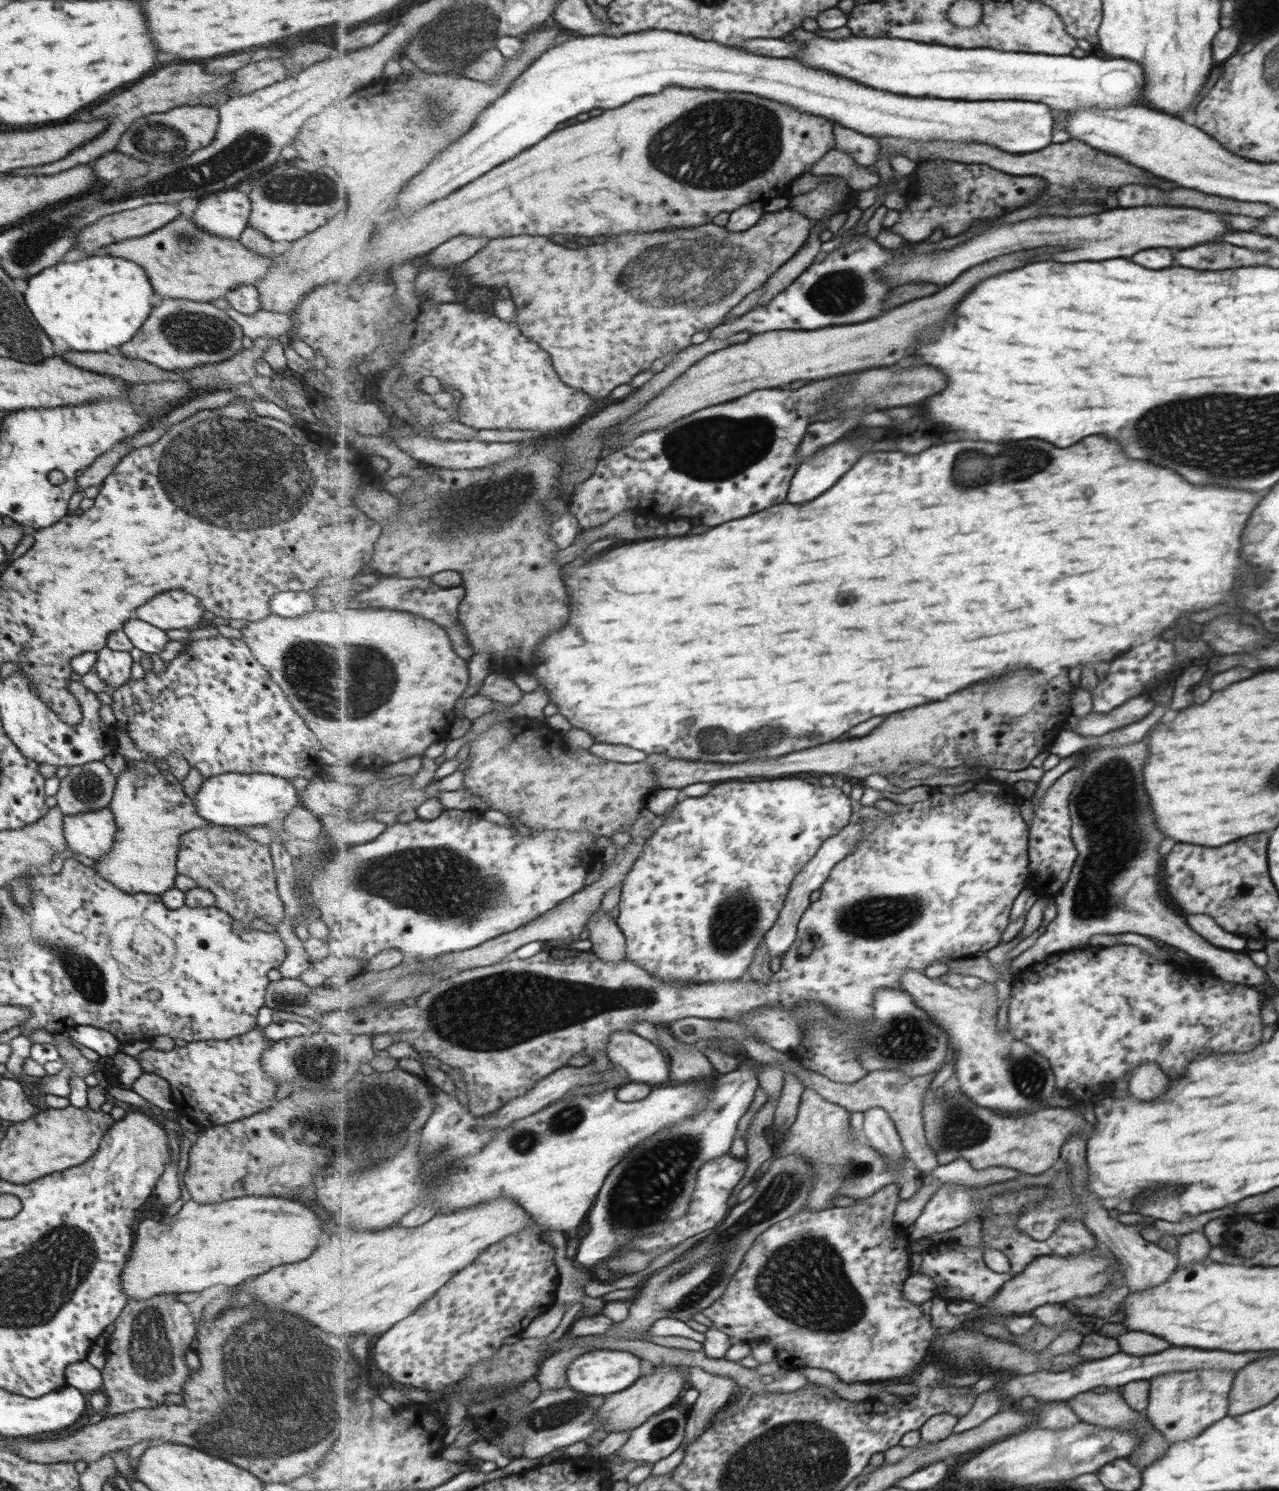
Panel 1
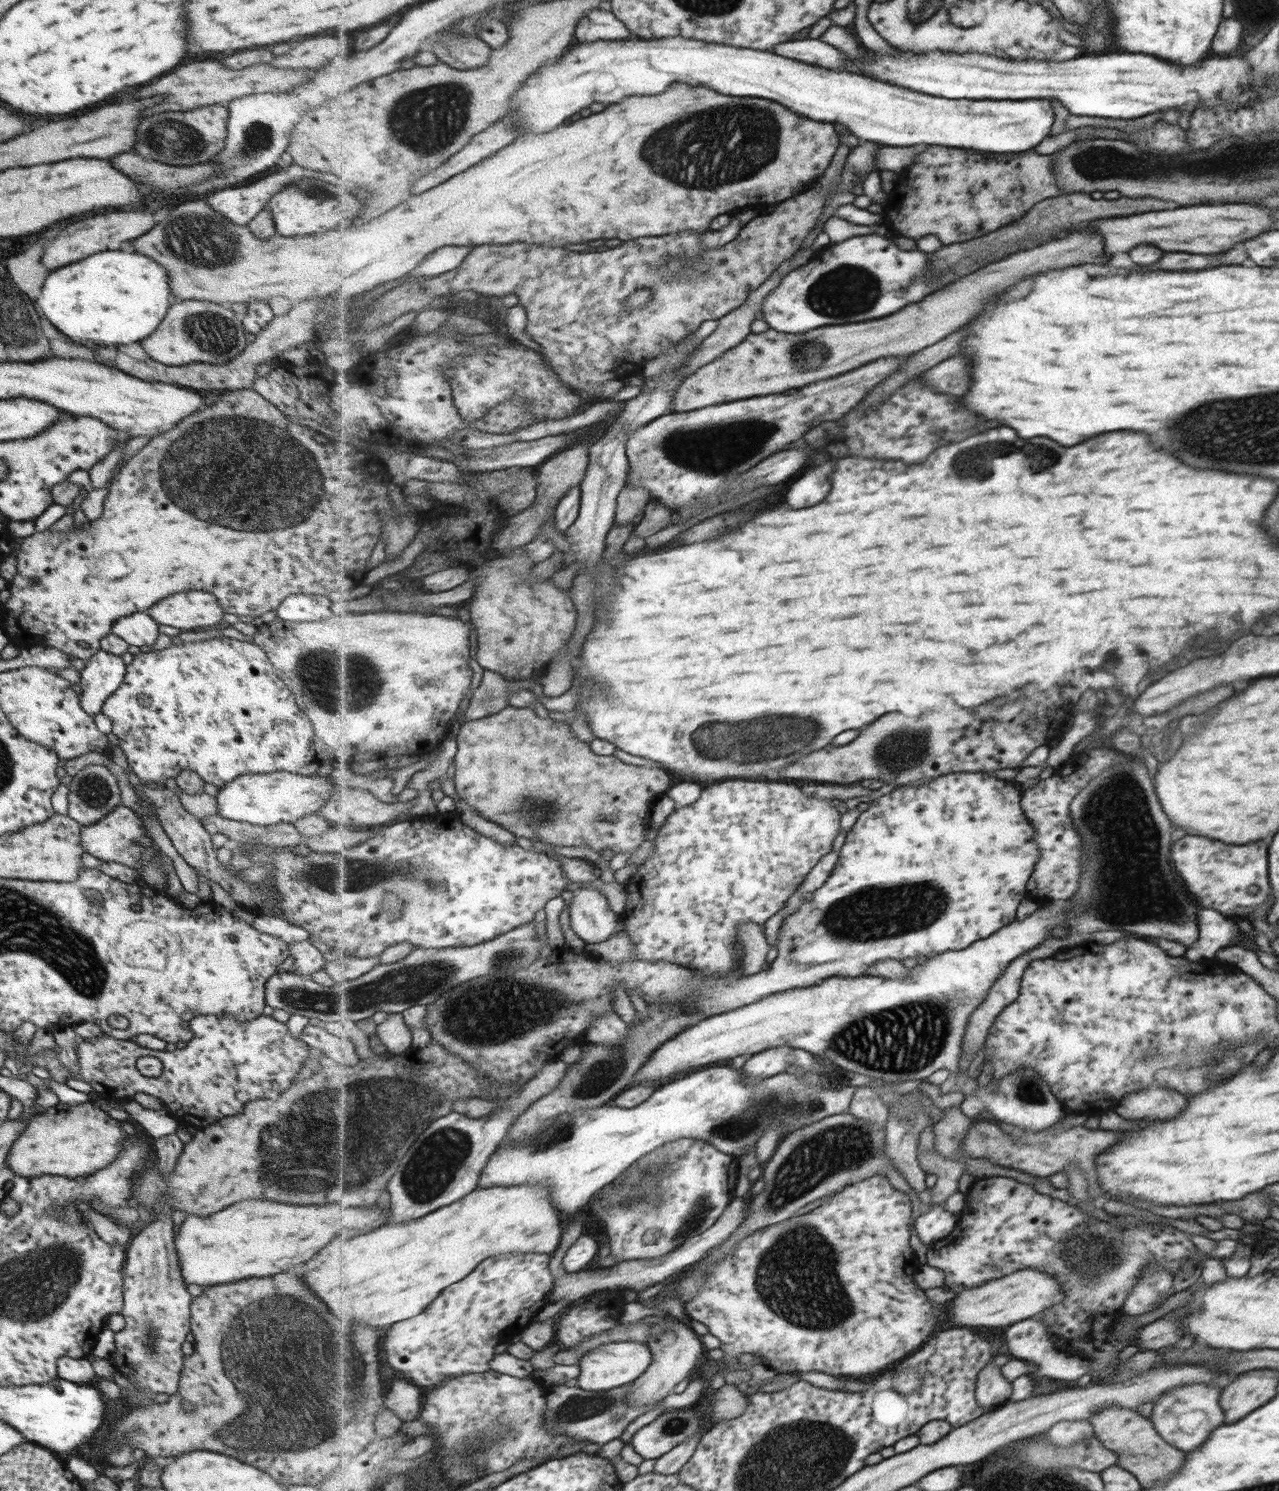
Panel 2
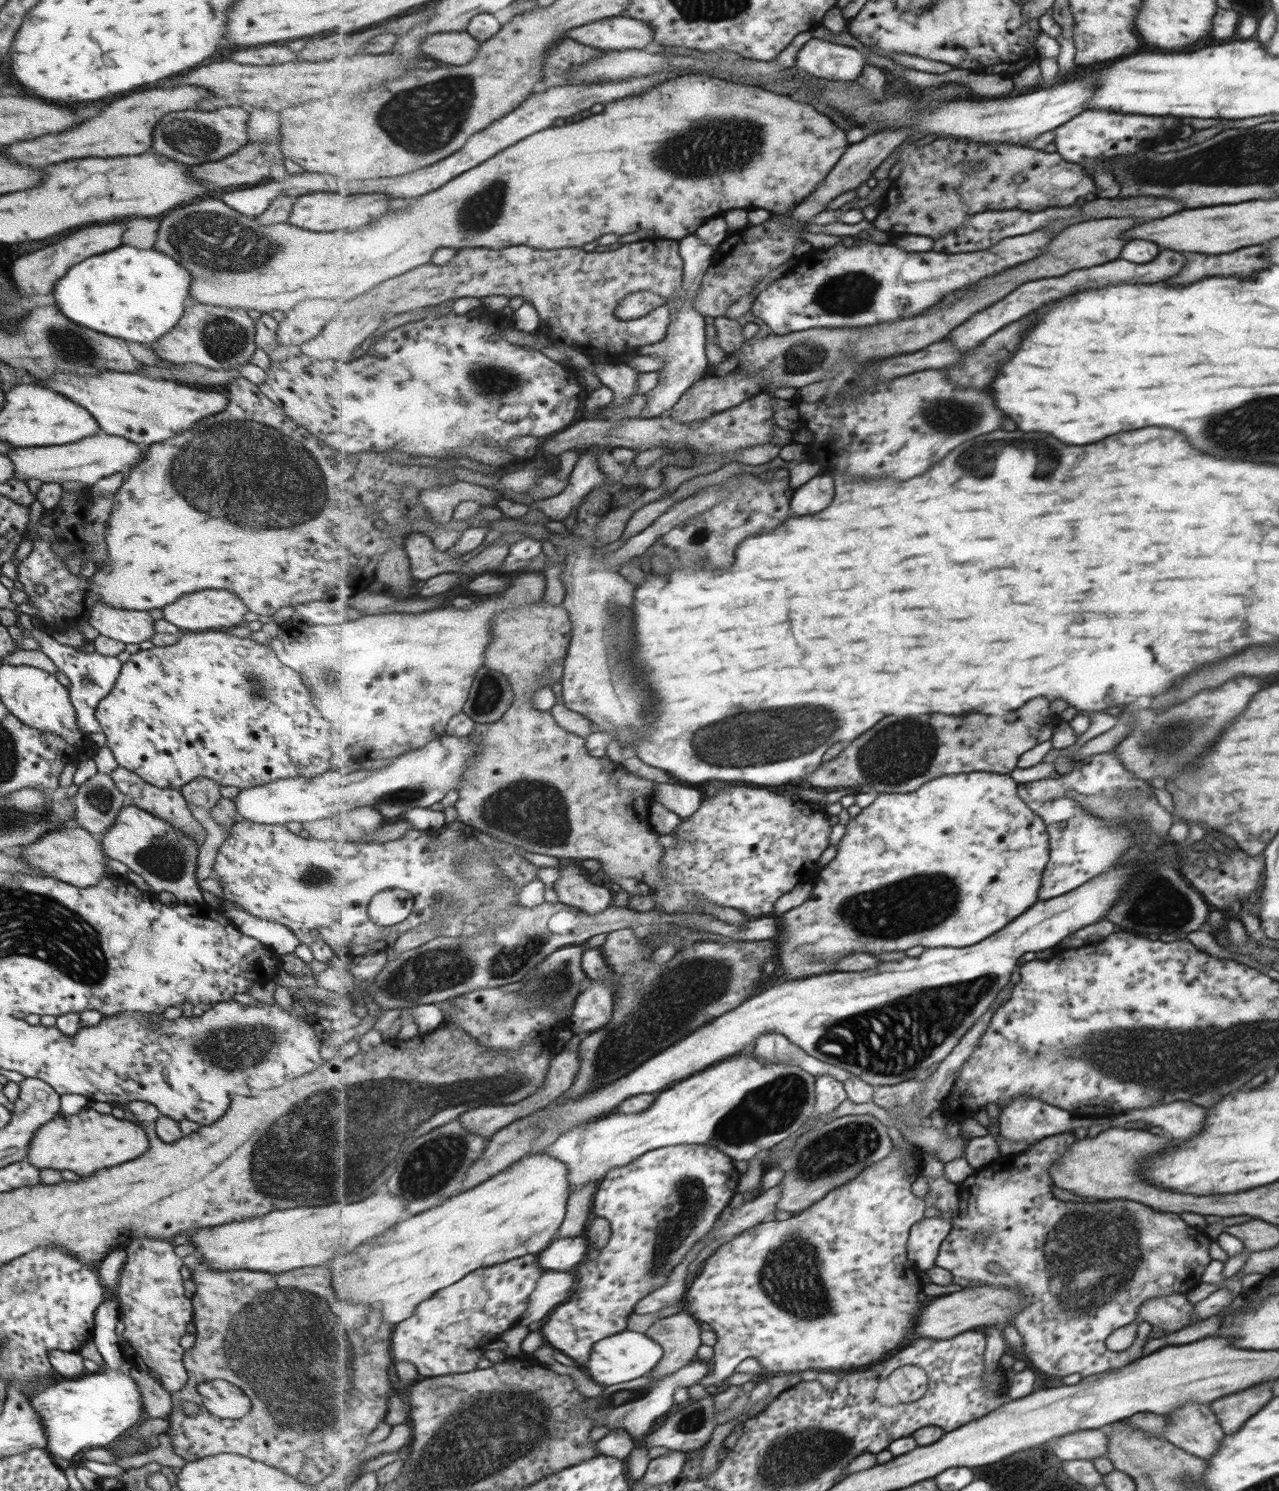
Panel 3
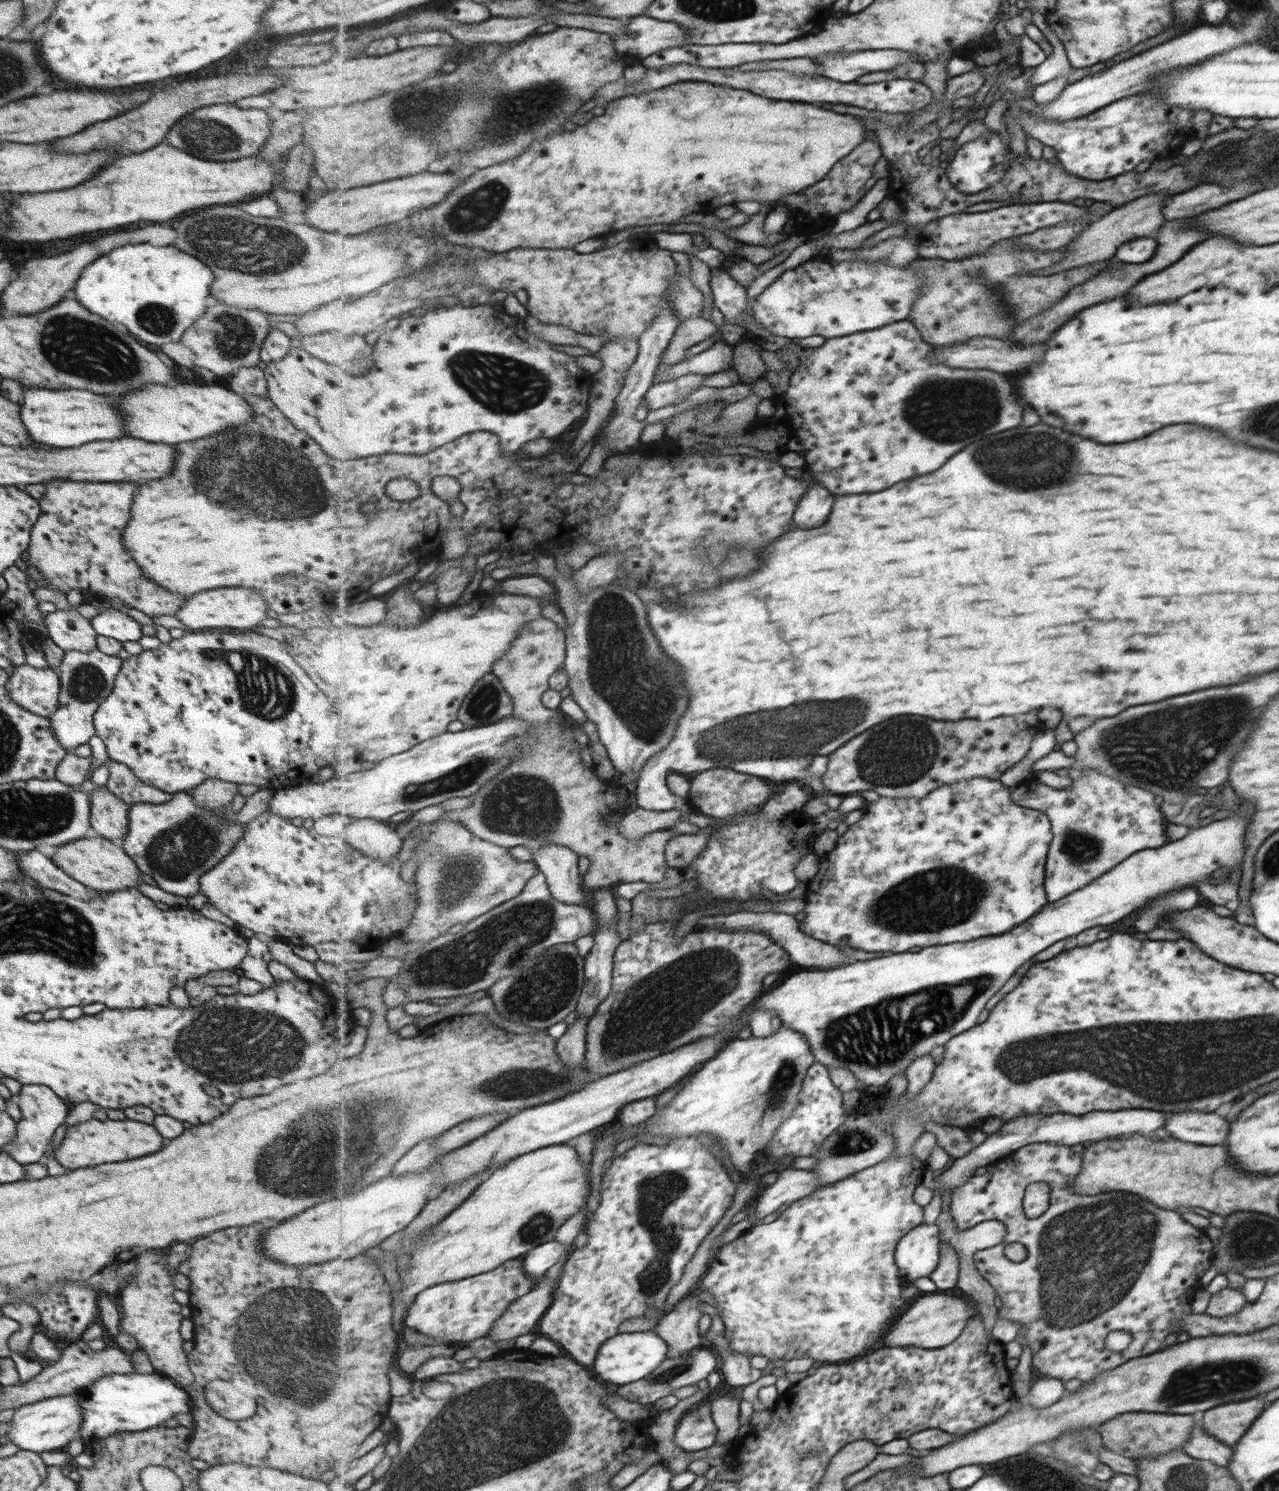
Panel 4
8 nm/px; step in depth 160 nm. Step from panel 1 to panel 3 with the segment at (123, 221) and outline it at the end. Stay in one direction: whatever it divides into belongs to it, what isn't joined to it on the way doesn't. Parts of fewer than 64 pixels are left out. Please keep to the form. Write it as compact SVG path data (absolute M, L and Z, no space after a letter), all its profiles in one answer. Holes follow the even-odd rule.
M104 224L104 226L82 228L82 230L66 236L62 242L56 242L34 254L18 258L12 266L10 278L24 298L34 296L34 294L50 294L54 290L54 284L66 276L66 272L72 268L72 264L78 264L98 252L108 252L110 248L118 248L122 242L124 230L126 230L126 224Z

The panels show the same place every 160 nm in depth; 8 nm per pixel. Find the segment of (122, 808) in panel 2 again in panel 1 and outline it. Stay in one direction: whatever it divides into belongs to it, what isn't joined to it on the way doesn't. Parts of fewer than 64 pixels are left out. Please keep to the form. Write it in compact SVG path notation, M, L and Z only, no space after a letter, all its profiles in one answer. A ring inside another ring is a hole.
M108 807L72 816L66 814L63 822L67 848L94 861L112 851L117 830L114 813Z

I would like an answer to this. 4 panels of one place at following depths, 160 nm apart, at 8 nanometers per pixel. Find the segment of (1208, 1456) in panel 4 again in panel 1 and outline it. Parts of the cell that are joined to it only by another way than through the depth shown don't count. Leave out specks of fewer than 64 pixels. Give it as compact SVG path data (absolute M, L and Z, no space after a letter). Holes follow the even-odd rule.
M1198 1370L1198 1372L1170 1372L1152 1378L1150 1386L1150 1404L1145 1414L1154 1427L1166 1432L1170 1442L1190 1440L1206 1430L1210 1424L1218 1422L1228 1412L1228 1392L1232 1390L1234 1372L1218 1372L1218 1370Z

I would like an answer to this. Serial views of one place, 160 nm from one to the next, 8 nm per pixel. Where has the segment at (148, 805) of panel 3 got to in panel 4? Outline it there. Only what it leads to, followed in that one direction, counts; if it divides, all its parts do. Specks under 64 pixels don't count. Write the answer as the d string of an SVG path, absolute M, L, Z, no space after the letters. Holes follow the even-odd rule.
M108 757L104 762L108 767L107 789L120 800L131 806L136 803L164 804L171 794L142 782L125 764Z

